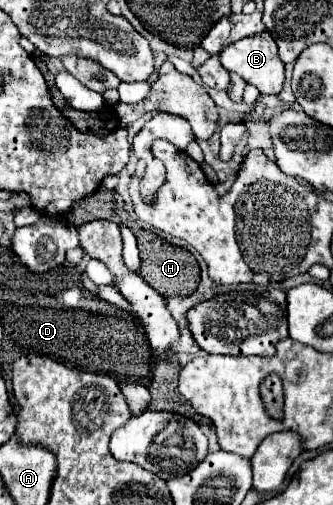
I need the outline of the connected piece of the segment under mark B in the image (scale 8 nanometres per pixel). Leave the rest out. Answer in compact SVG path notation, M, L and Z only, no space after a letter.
M268 32L254 34L228 44L220 54L220 62L228 72L236 72L248 84L254 84L262 94L278 94L284 86L284 62L278 58L276 42Z

